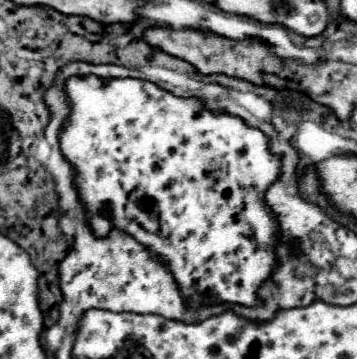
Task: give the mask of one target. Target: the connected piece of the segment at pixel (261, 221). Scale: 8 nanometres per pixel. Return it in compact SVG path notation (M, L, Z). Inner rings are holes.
M89 75L89 77L71 77L71 79L67 81L67 99L69 99L69 103L71 103L71 115L69 115L69 119L67 119L65 129L63 129L61 135L59 135L59 143L61 143L61 151L63 151L65 159L67 159L67 161L75 167L75 171L77 171L77 177L75 177L77 189L79 189L79 195L81 195L81 199L83 199L83 203L87 205L89 225L91 225L93 233L95 233L97 237L105 237L111 227L117 227L117 225L119 225L117 229L133 235L133 237L135 237L139 243L143 243L153 255L157 255L159 261L163 261L163 263L169 267L169 271L173 273L173 277L175 277L177 283L179 283L181 293L187 297L187 301L189 301L191 307L197 307L197 305L205 303L205 301L207 301L205 297L209 297L209 295L215 295L219 301L227 301L227 303L239 303L239 305L247 305L247 307L259 305L261 301L257 299L257 289L259 289L259 285L271 275L271 269L273 269L273 255L271 255L269 249L265 251L265 247L273 247L274 244L277 243L279 230L275 215L273 215L272 211L266 206L261 195L267 190L269 185L279 177L279 159L269 153L267 137L265 137L259 129L253 129L253 127L245 125L239 117L233 117L233 115L213 115L211 111L207 111L207 109L201 105L201 101L197 101L197 99L179 99L179 97L175 97L175 95L159 89L157 85L153 85L153 83L149 83L149 81L141 81L141 79L111 79L111 81L103 81L103 79L97 79L97 77L93 77L93 75ZM133 189L145 191L145 195L151 195L151 197L159 203L161 213L159 213L159 231L157 231L157 233L149 233L145 227L141 227L139 223L135 223L135 221L131 221L131 219L125 217L127 195L129 195ZM105 205L111 207L109 219L99 213Z

